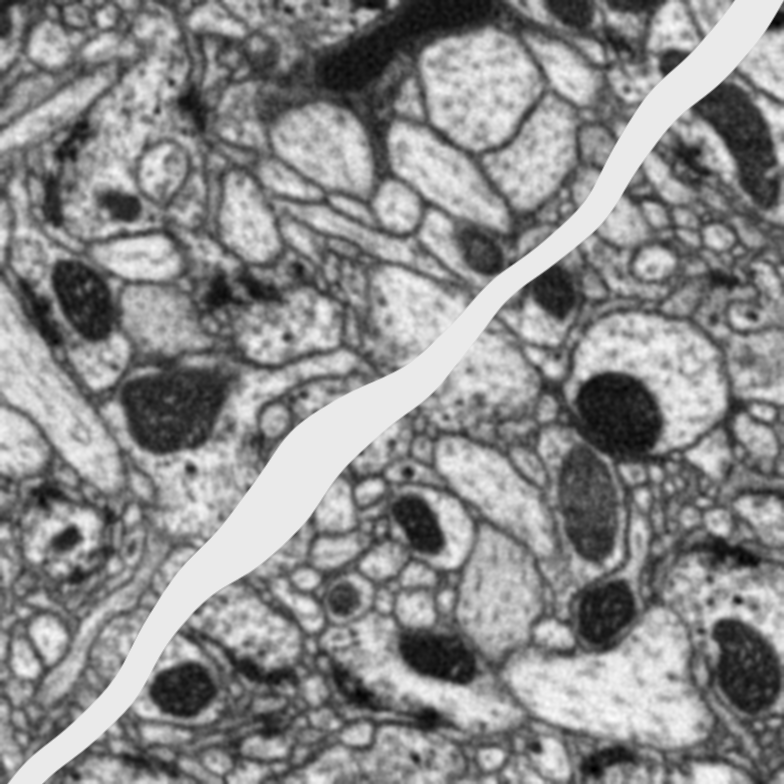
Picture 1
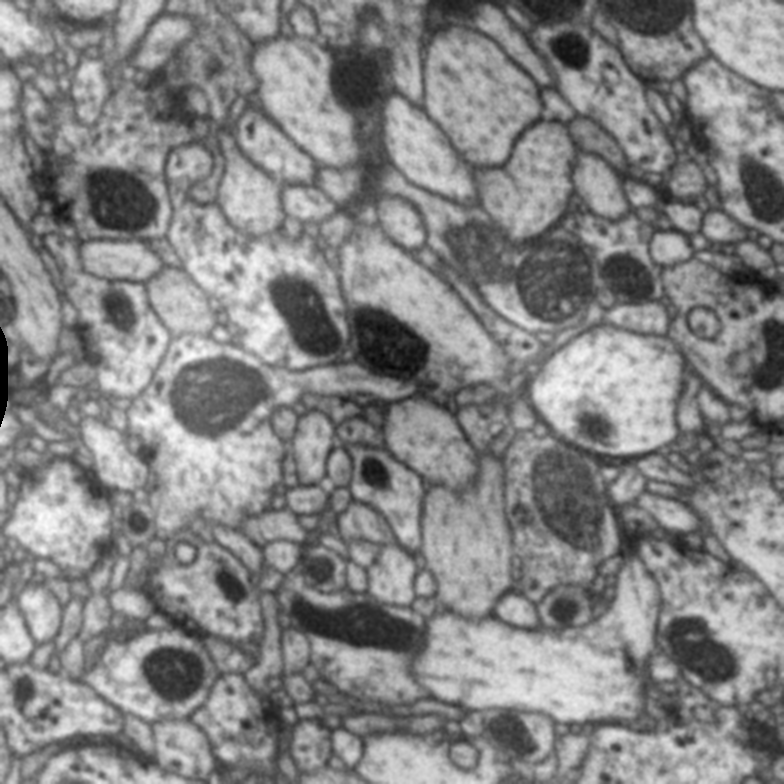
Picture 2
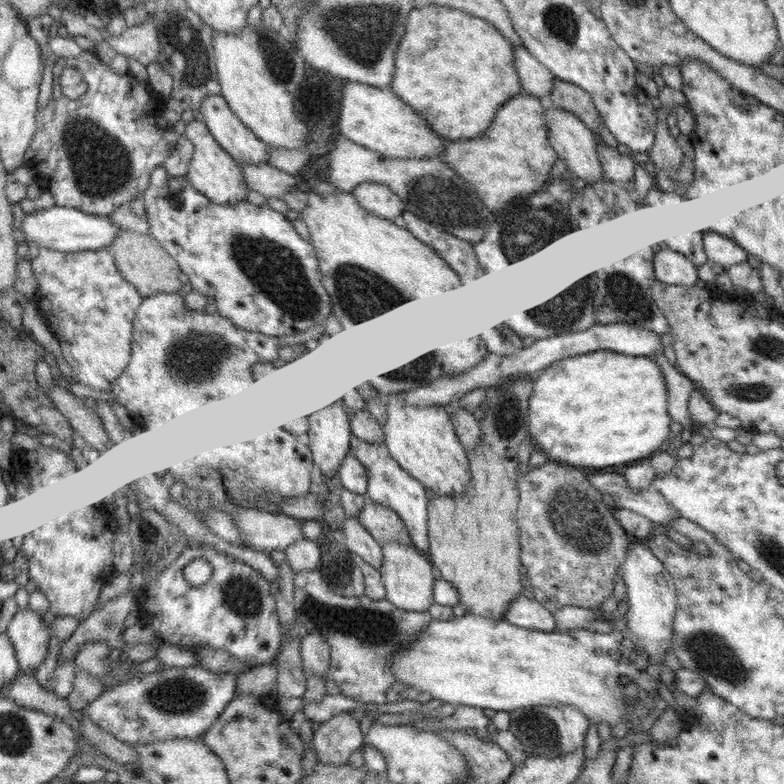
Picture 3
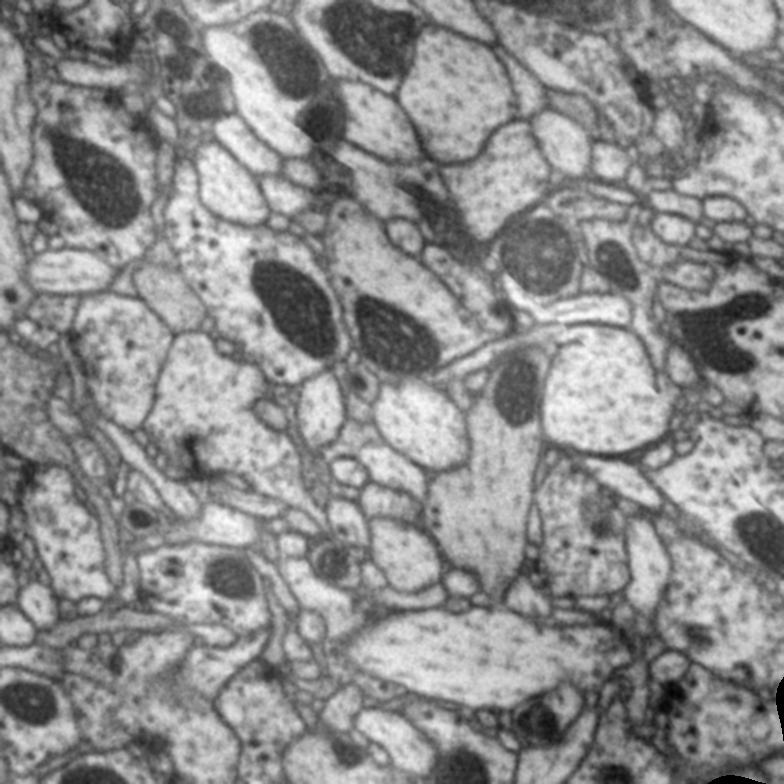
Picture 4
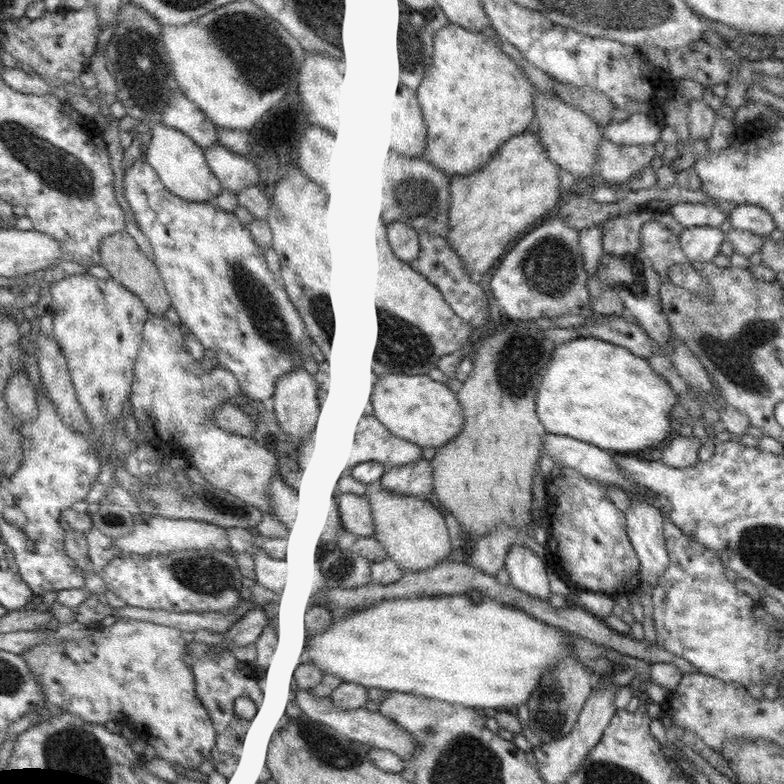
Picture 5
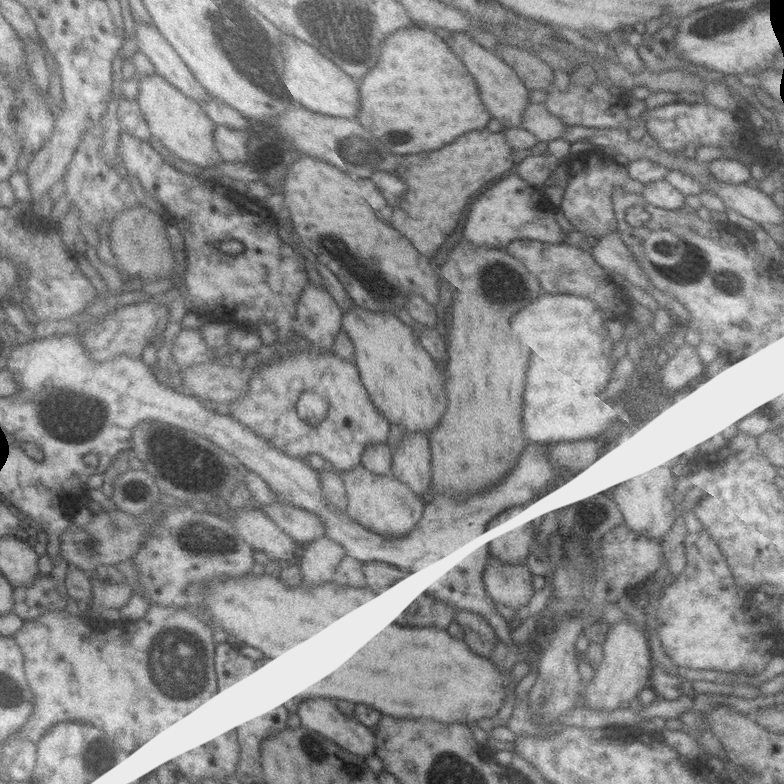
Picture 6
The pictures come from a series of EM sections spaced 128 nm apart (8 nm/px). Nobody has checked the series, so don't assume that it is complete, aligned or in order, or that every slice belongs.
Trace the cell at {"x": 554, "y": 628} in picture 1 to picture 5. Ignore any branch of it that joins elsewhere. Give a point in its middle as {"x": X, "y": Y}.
{"x": 525, "y": 570}

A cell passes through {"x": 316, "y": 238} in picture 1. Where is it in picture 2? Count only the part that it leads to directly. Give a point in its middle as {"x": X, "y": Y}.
{"x": 308, "y": 204}

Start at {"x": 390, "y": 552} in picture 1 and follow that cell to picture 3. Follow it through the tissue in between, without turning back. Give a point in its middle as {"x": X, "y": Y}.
{"x": 382, "y": 523}

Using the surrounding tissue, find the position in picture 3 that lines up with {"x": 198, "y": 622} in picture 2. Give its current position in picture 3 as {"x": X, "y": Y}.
{"x": 206, "y": 646}

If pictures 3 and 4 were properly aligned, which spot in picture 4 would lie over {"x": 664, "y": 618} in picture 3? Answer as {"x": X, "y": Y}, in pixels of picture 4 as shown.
{"x": 661, "y": 606}

